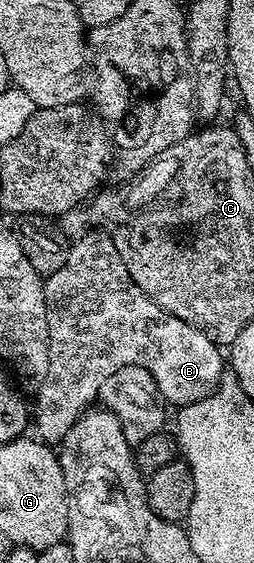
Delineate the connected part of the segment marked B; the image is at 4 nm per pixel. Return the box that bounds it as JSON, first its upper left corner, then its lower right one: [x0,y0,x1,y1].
[31,229,227,444]

